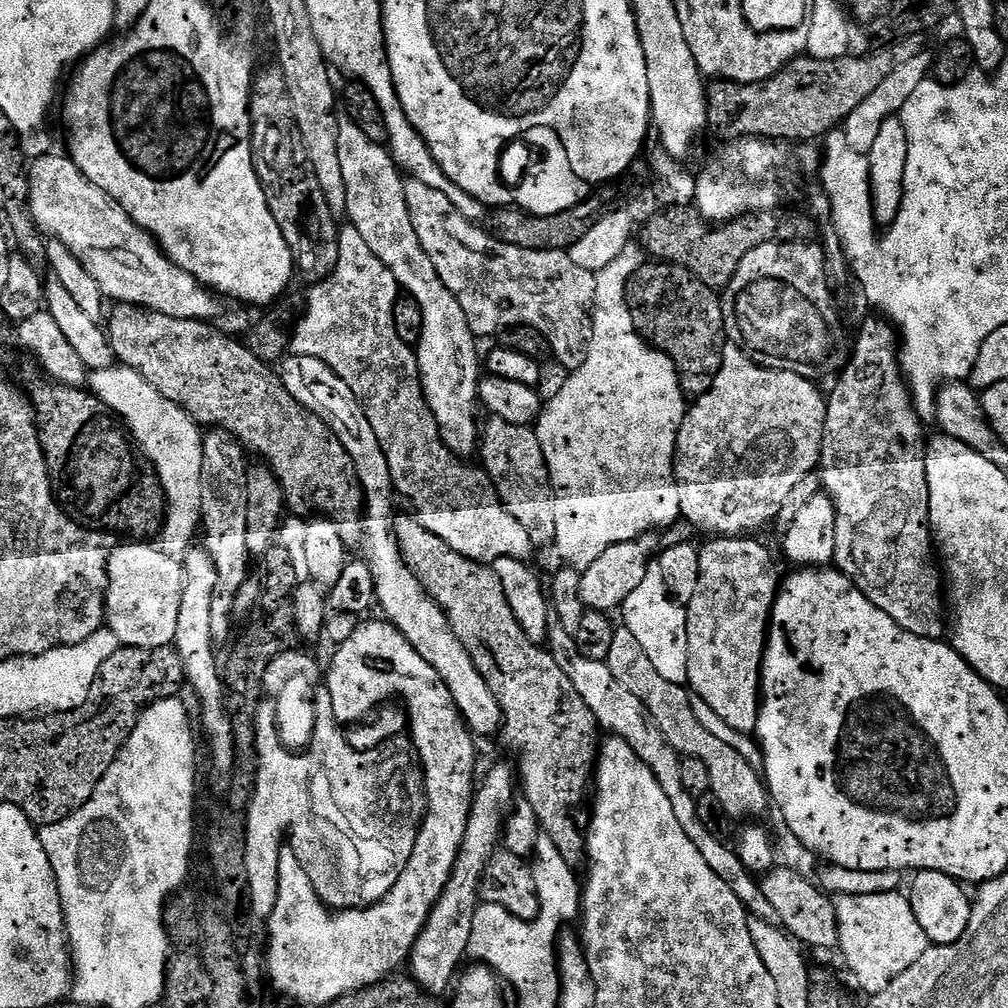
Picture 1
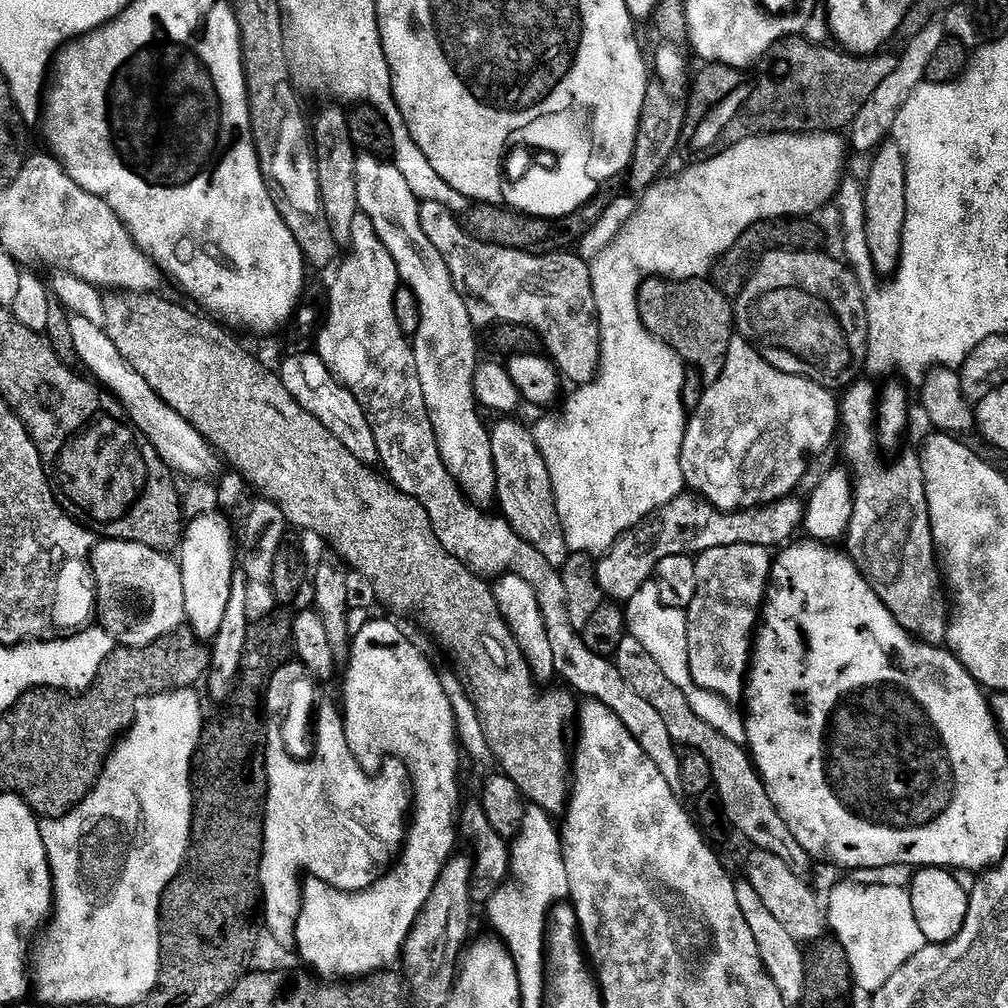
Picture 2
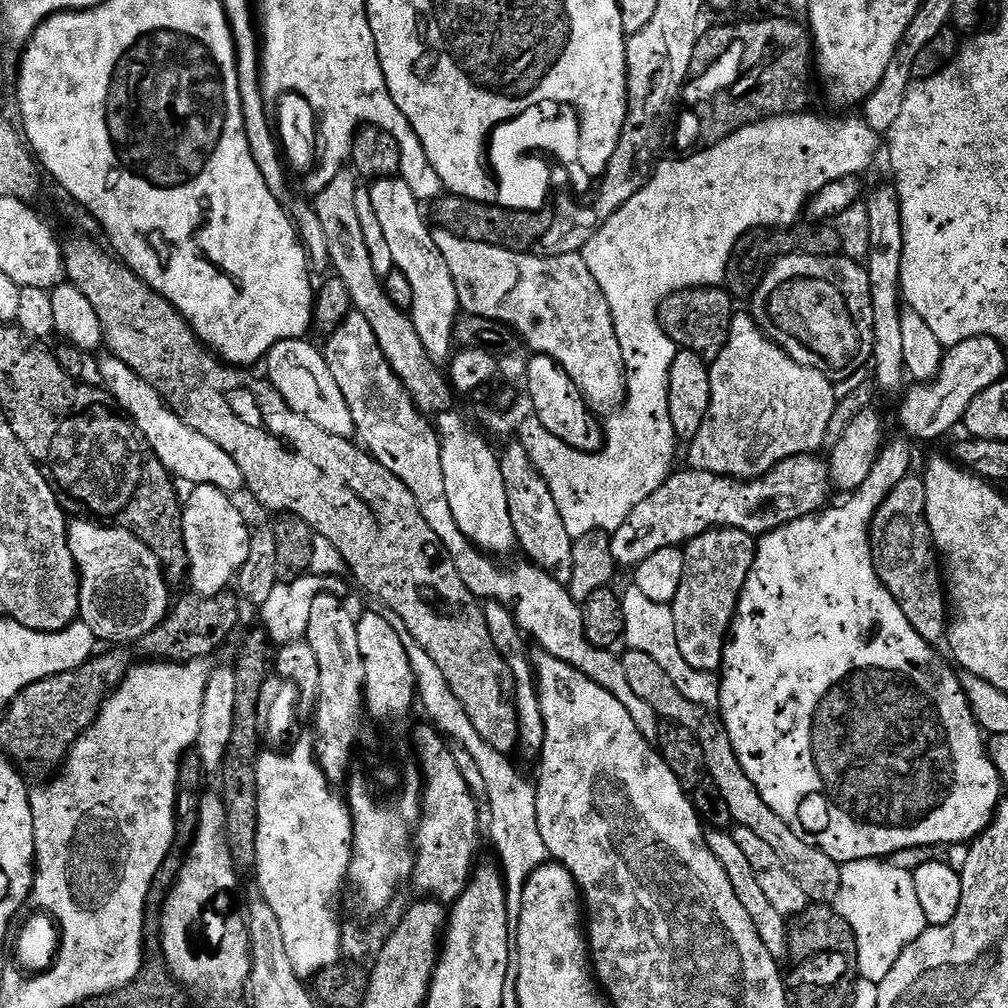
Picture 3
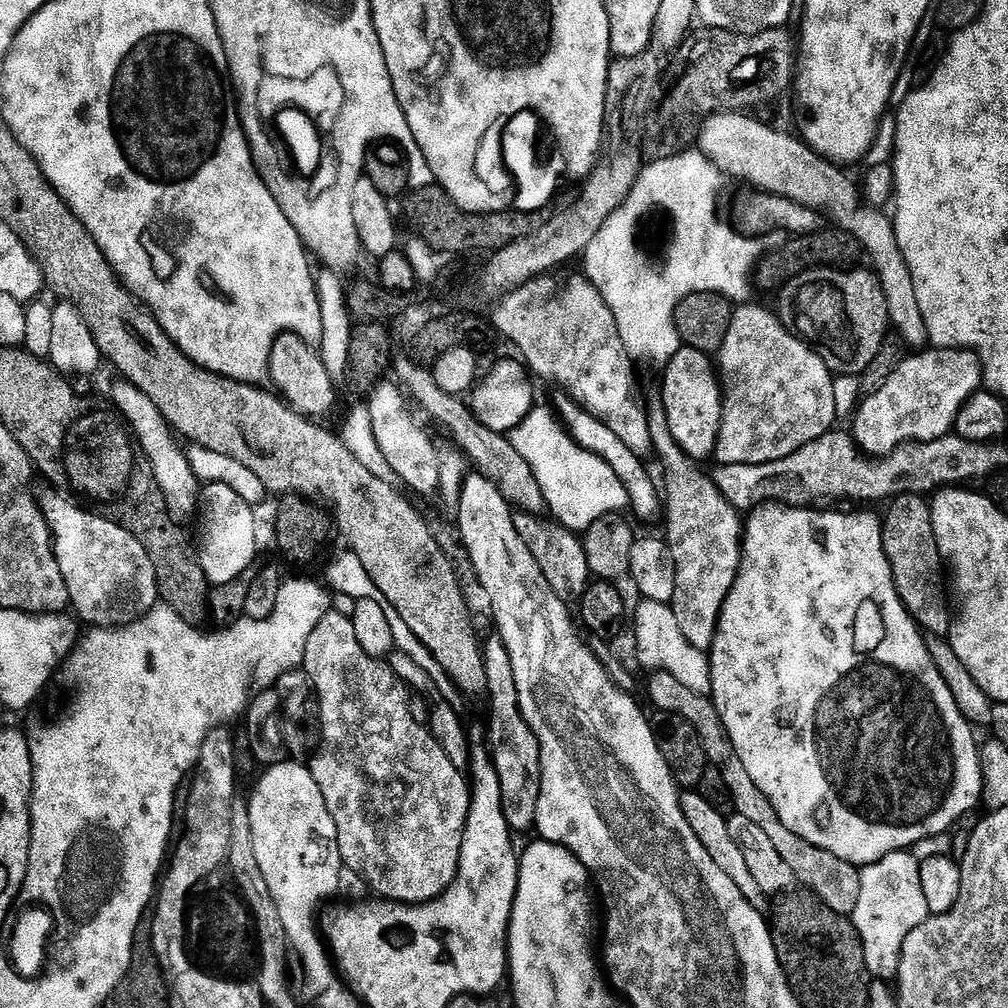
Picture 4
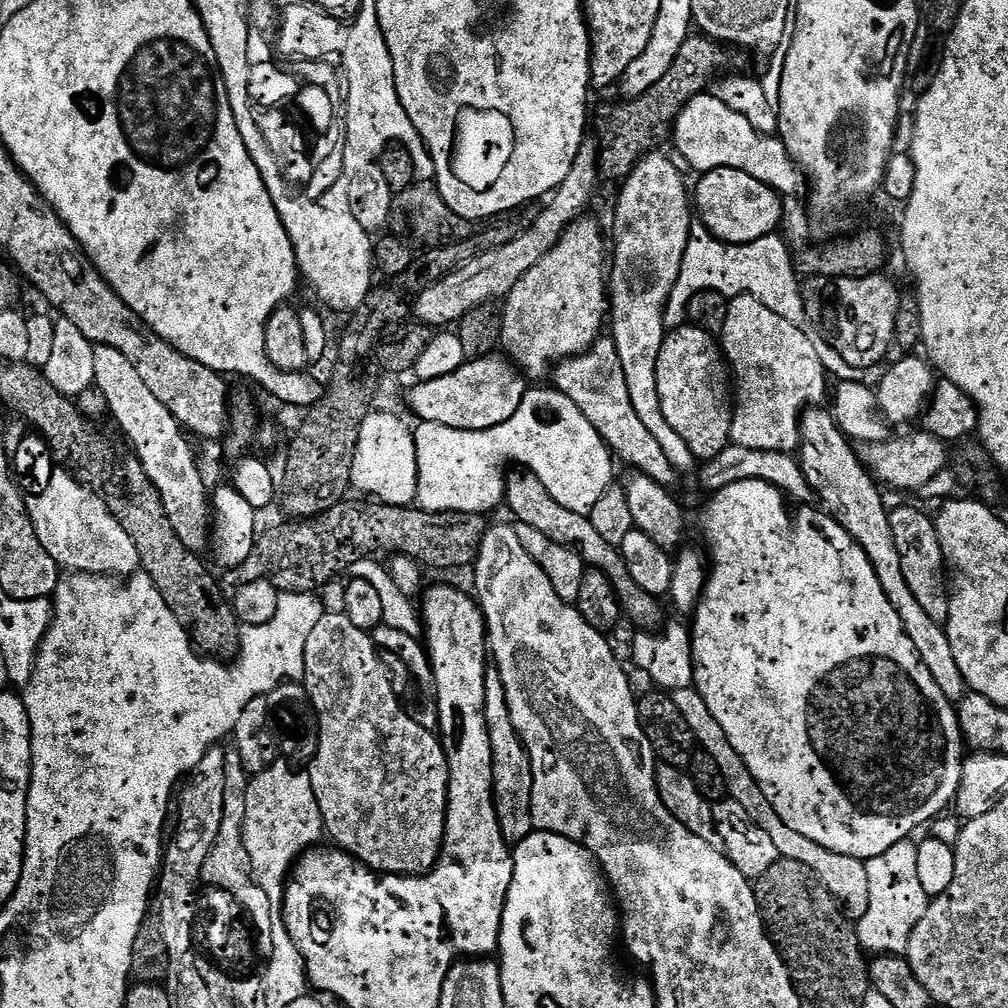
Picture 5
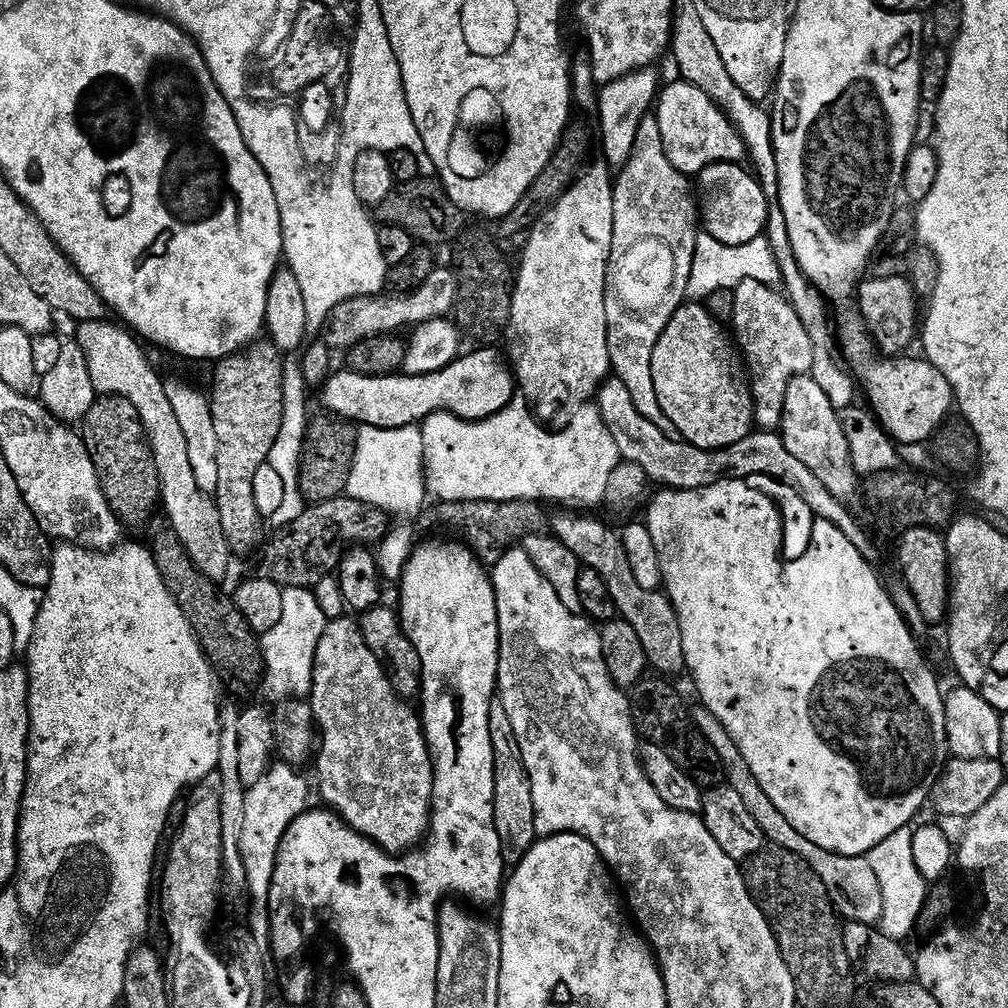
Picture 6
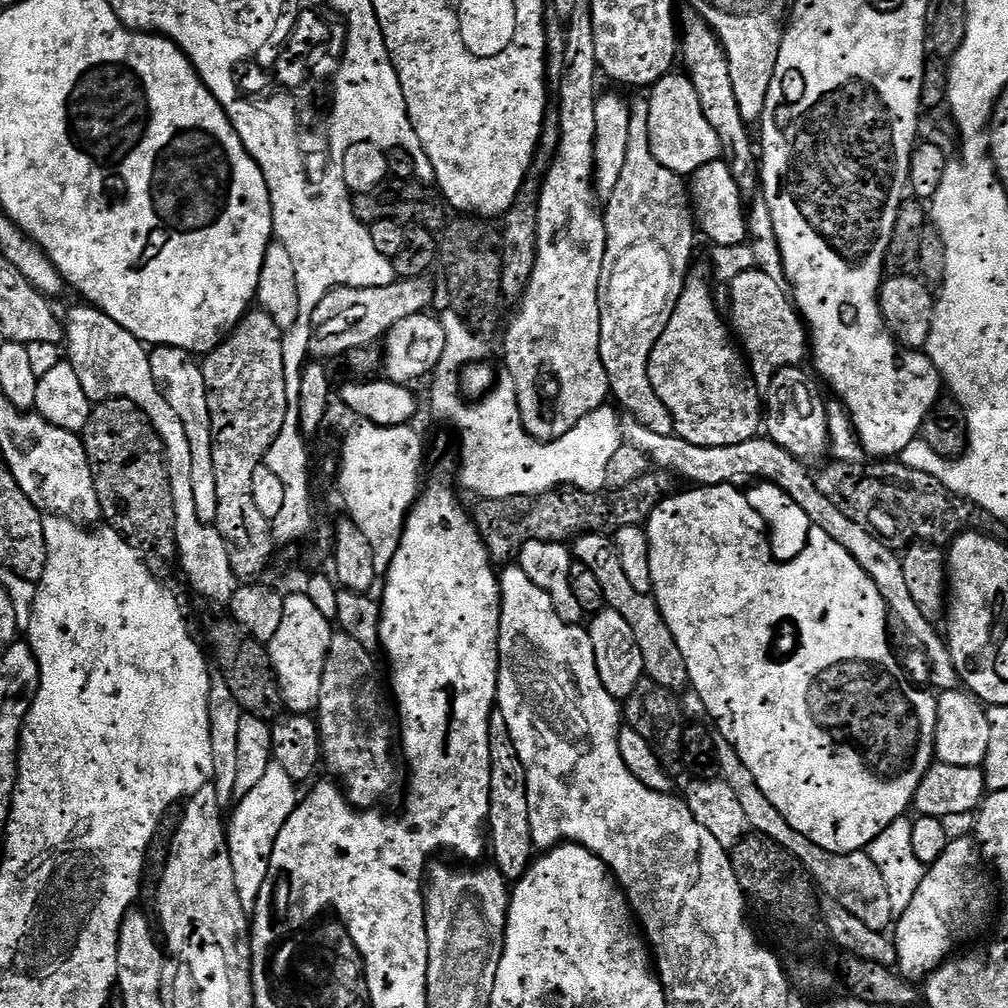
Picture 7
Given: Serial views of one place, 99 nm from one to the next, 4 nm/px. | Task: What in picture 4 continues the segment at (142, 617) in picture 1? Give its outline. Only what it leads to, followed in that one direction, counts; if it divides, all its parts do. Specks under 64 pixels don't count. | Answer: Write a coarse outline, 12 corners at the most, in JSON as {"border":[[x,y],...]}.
{"border":[[75,499],[42,500],[71,607],[118,628],[158,602],[142,542]]}

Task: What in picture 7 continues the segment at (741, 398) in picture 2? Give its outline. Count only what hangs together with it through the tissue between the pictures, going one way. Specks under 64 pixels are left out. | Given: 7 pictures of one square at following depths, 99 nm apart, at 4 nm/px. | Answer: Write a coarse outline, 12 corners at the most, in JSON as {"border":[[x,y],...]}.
{"border":[[757,267],[730,281],[757,385],[810,352],[789,293]]}

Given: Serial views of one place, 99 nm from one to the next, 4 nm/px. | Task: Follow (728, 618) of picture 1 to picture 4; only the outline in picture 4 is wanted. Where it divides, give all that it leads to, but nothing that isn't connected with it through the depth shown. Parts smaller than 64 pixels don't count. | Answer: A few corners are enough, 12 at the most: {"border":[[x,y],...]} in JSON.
{"border":[[648,412],[676,567],[671,605],[707,653],[744,553],[742,516]]}

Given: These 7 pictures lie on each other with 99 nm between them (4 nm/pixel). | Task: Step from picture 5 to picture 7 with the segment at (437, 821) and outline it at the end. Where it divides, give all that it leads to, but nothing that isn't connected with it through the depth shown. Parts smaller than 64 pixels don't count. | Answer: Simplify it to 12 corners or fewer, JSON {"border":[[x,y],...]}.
{"border":[[330,642],[320,701],[323,763],[349,804],[400,784],[398,728],[374,657]]}

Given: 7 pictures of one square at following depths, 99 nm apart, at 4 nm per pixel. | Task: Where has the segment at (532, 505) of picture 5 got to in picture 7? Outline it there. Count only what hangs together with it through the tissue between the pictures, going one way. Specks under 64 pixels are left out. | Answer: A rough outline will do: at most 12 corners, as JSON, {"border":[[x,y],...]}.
{"border":[[586,532],[571,541],[602,582],[642,650],[645,677],[683,693],[682,650],[655,599],[626,578],[615,539]]}

